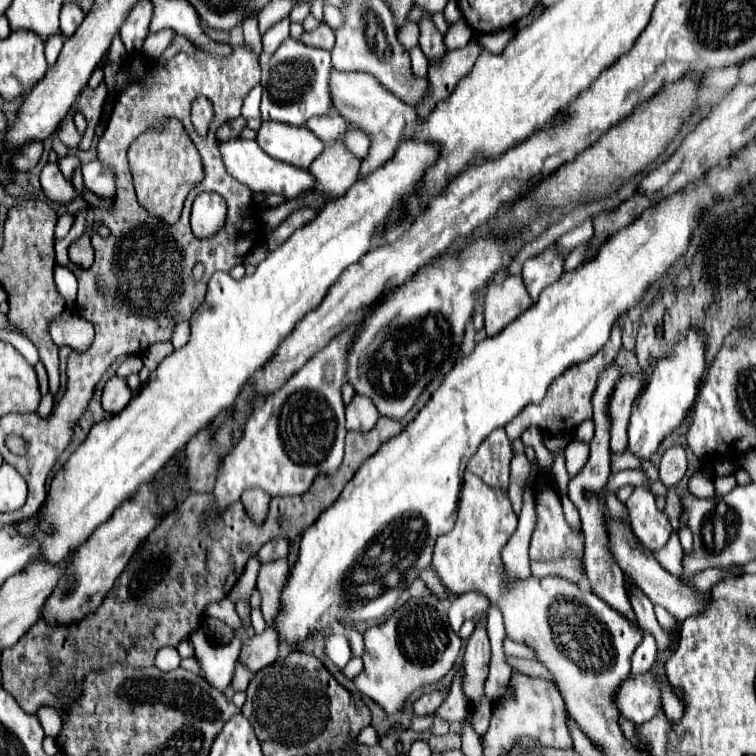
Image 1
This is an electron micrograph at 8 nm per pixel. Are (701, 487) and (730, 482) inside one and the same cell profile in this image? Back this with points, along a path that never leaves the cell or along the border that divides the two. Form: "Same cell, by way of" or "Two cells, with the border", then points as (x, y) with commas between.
Two cells, with the border (712, 476), (717, 496)

